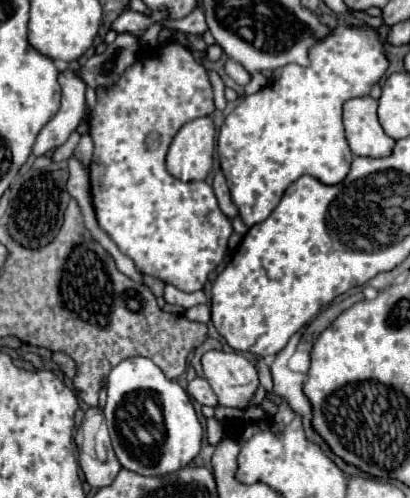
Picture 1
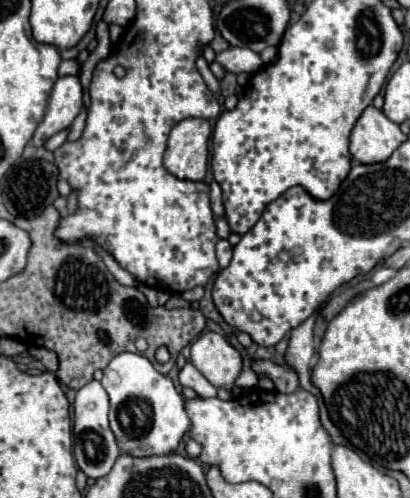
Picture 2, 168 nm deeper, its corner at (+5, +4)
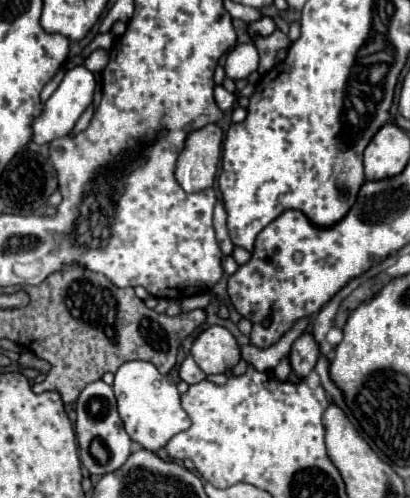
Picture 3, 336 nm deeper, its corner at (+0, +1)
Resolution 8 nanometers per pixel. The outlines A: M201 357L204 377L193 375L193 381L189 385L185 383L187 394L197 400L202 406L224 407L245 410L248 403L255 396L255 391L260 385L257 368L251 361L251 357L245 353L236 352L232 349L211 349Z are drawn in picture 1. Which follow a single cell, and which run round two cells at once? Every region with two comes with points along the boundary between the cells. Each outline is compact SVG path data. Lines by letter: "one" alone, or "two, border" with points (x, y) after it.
A: two, border (203, 378), (217, 397), (218, 404)

